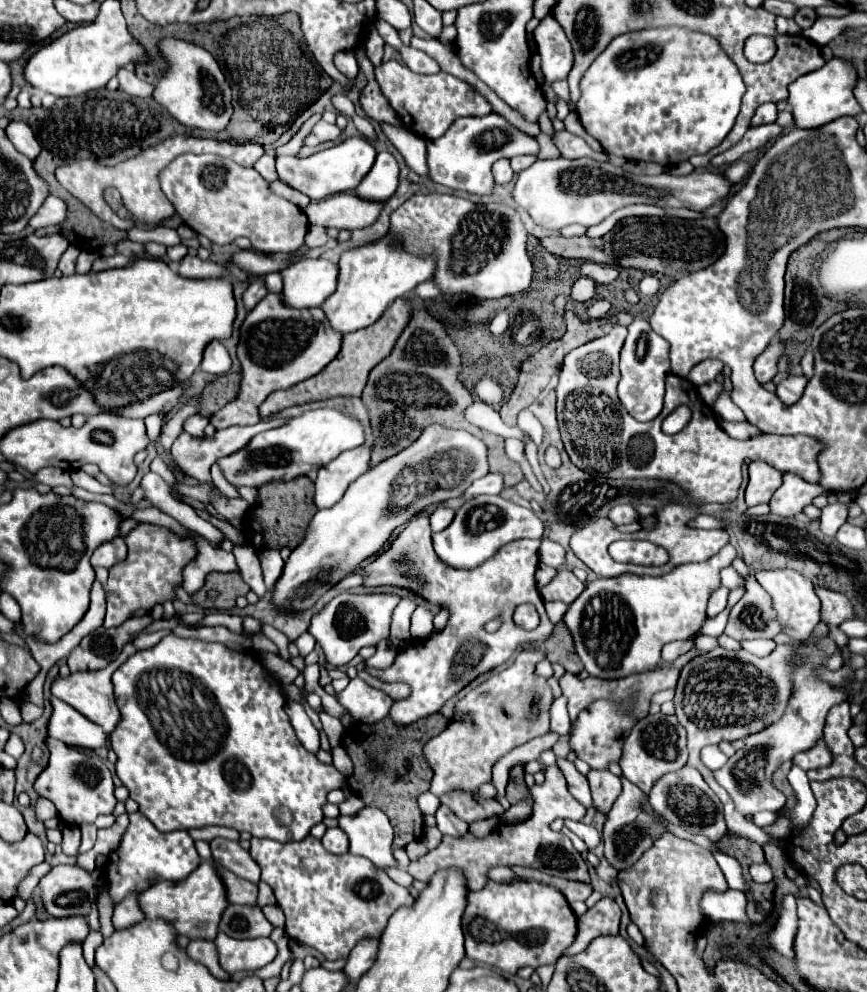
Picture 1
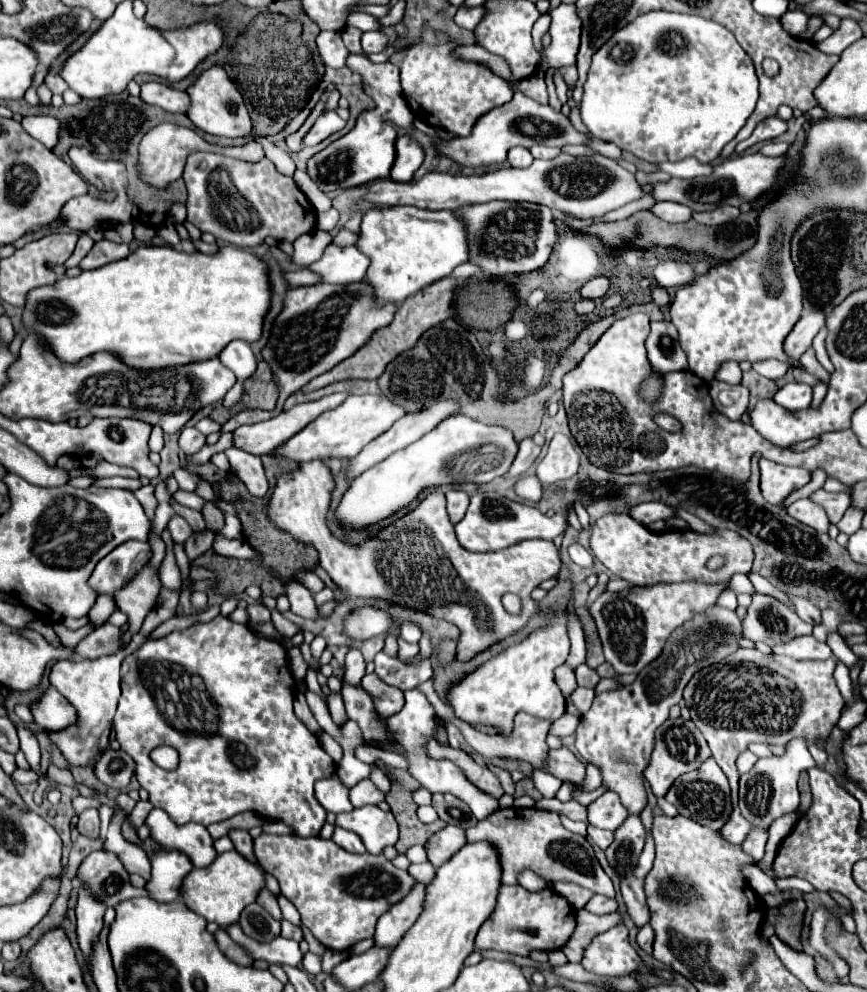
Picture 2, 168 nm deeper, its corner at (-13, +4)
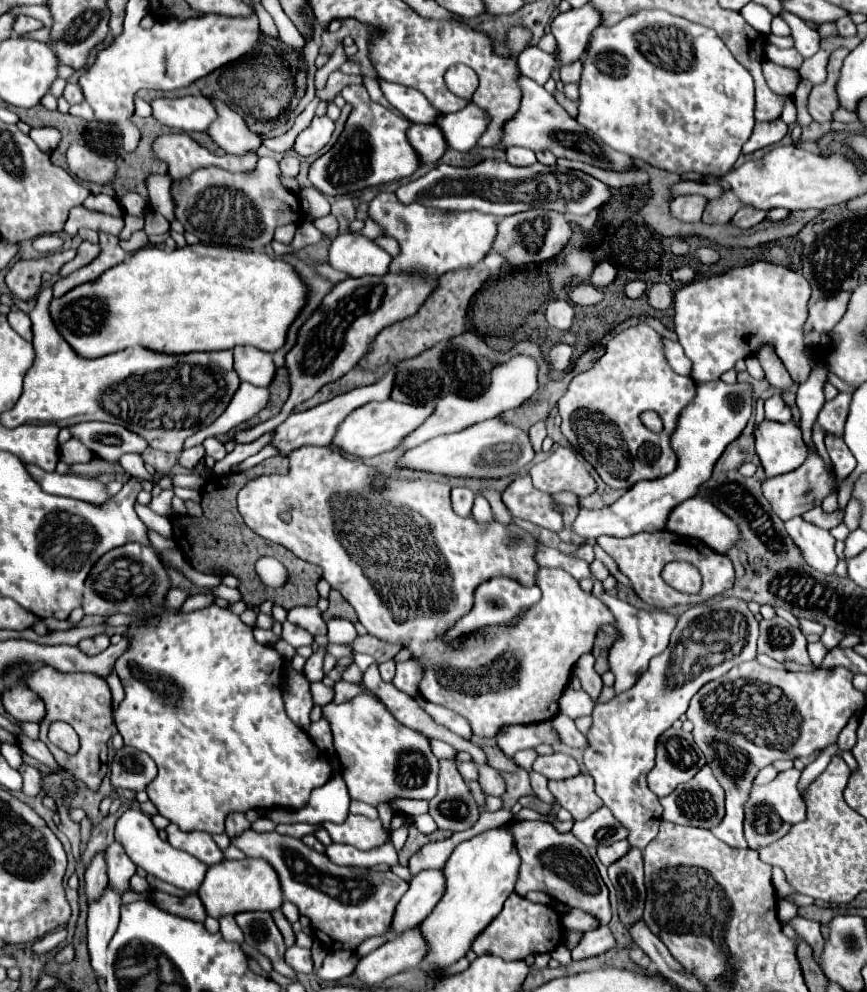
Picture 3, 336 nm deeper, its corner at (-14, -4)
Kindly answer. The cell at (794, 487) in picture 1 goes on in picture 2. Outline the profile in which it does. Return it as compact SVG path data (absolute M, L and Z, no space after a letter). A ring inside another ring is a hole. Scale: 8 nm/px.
M800 499L800 501L792 503L790 507L786 507L786 513L790 517L798 519L800 523L812 527L818 533L828 533L830 521L828 521L824 509L820 505L816 505L816 503L812 503L810 499Z

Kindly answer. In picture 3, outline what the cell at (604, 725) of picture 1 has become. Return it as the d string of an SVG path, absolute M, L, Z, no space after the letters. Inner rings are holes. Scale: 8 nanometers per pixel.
M729 597L699 603L679 617L669 647L651 659L649 669L629 691L595 705L583 761L595 779L595 793L629 829L627 841L633 847L645 849L659 829L663 809L647 787L647 773L655 767L655 745L659 735L687 711L689 699L705 683L725 675L743 661L755 659L757 637L759 623L745 601Z

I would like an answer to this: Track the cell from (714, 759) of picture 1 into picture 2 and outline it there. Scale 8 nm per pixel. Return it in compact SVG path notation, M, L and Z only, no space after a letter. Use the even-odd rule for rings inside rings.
M750 751L742 753L742 757L738 757L738 771L740 771L740 773L748 773L748 771L754 767L756 761L758 761L758 757L752 755Z

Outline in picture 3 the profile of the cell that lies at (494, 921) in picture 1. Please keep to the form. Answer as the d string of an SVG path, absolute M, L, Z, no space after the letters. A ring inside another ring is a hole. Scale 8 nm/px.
M511 893L503 905L503 911L489 923L489 927L473 941L473 951L477 955L497 955L507 961L525 959L527 955L551 953L563 939L565 927L561 923L561 915L551 905L531 903L529 899Z

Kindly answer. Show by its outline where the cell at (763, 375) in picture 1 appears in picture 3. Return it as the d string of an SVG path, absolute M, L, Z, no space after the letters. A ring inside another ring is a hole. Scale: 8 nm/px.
M839 293L831 299L823 299L815 305L809 307L809 317L803 325L803 335L807 335L809 331L825 331L825 329L833 329L835 323L839 323L839 319L843 317L843 313L847 311L847 303L849 303L851 293Z

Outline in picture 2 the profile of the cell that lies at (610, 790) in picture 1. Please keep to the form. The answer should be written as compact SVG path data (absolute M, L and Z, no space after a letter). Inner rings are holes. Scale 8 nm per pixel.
M606 791L596 801L588 805L588 825L594 825L598 829L618 829L628 817L626 807L618 801L616 793Z

